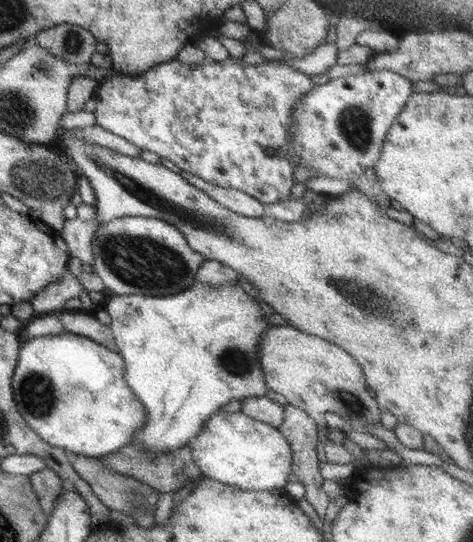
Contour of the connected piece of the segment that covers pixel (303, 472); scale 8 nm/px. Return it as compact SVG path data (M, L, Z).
M290 403L283 405L284 418L282 424L277 428L288 441L293 452L292 470L296 480L305 486L305 498L313 506L320 519L324 520L326 517L326 510L329 505L330 498L327 492L322 488L322 483L325 481L322 478L320 461L318 461L318 440L322 438L320 427L315 423L315 418L312 418L307 412L301 408L292 406Z

